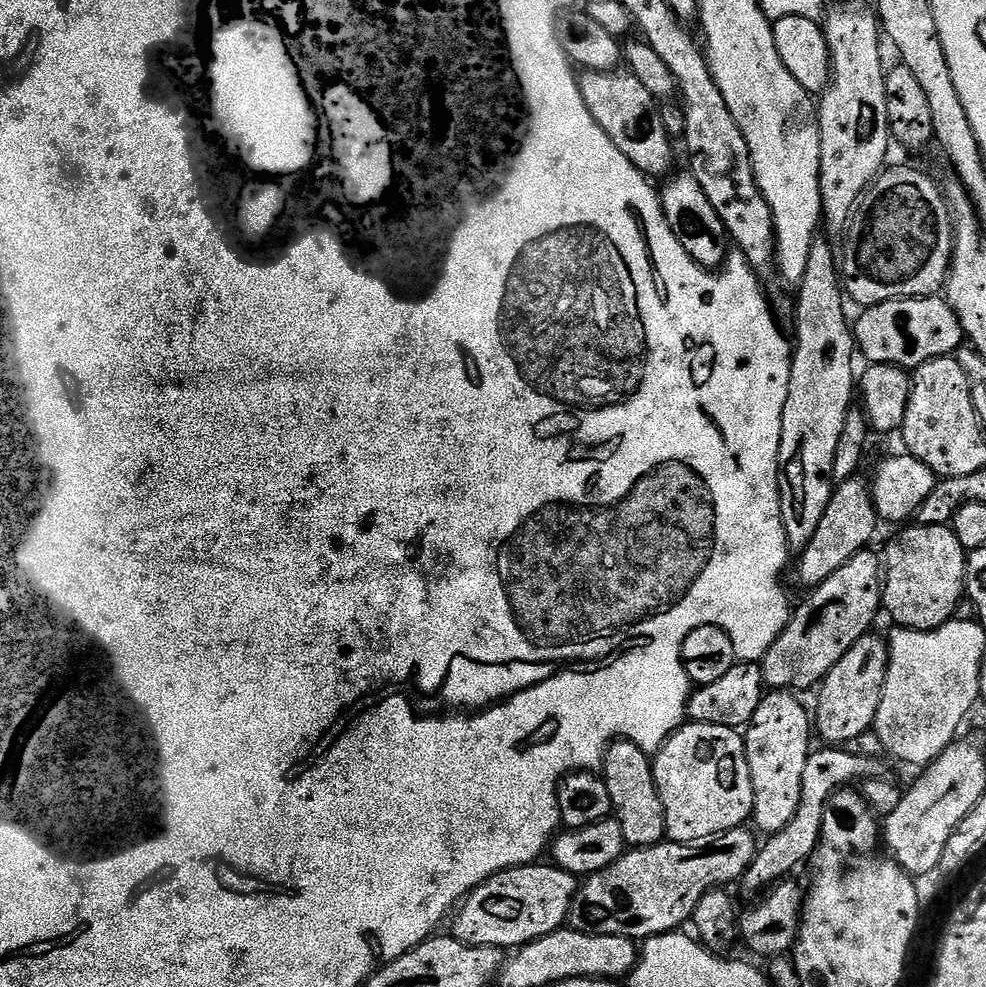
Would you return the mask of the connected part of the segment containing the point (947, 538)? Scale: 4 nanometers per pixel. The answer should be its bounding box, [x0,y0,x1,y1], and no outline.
[882,523,966,632]

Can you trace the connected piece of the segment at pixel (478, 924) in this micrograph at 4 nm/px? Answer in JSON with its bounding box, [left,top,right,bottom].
[451,862,577,950]

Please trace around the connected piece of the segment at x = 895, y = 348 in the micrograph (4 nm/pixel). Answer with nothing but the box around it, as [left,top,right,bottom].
[854,295,966,370]

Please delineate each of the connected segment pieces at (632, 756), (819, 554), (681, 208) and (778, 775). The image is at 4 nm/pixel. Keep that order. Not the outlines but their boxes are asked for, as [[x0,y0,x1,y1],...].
[[602,740,666,849],[796,478,878,590],[658,170,730,270],[743,691,814,834]]

